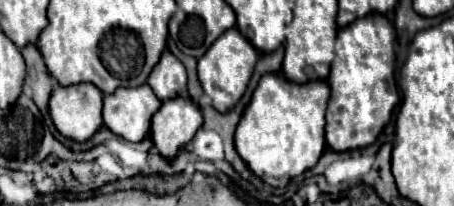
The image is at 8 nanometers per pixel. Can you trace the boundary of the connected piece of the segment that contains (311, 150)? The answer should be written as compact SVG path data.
M277 73L263 75L237 125L237 153L263 181L275 181L279 177L293 179L301 175L311 169L325 151L327 101L329 85L325 81L307 81L299 85Z

